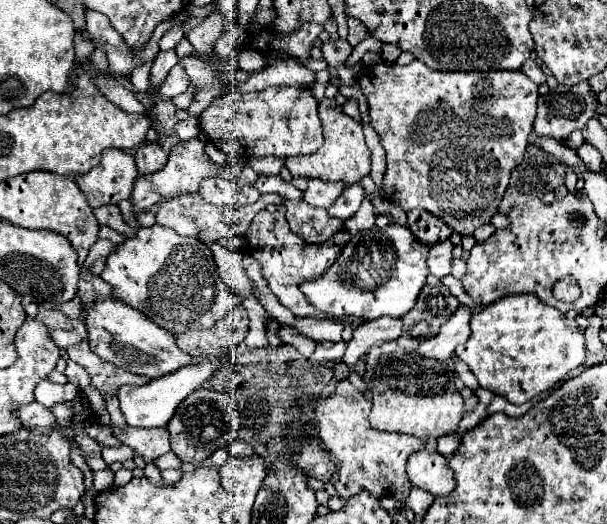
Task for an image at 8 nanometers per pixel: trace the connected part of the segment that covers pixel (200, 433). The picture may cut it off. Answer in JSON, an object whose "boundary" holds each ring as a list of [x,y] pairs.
{"boundary":[[[200,388],[192,392],[174,412],[168,422],[172,452],[190,464],[202,464],[214,450],[236,440],[238,436],[238,408],[228,392],[218,392],[212,388]]]}

